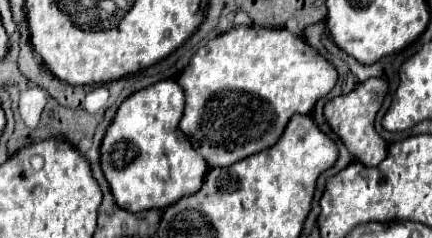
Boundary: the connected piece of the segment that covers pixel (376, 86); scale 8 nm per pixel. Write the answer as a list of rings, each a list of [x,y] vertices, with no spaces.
[[[367,79],[359,83],[349,95],[341,95],[331,99],[325,105],[325,119],[331,125],[331,129],[343,139],[345,147],[361,161],[367,163],[369,167],[379,165],[387,157],[387,143],[385,139],[375,131],[375,115],[381,109],[385,95],[389,91],[389,85],[383,79]]]

